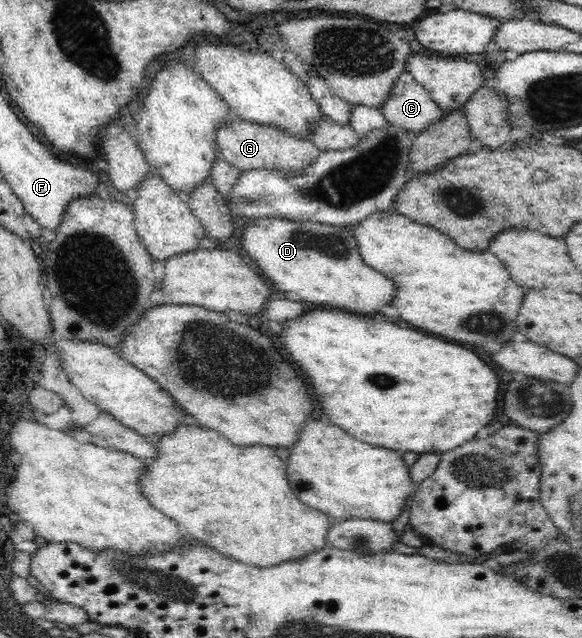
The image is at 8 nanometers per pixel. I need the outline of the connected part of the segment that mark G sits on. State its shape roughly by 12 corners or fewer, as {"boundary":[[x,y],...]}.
{"boundary":[[236,114],[216,128],[217,159],[285,173],[320,151],[281,127]]}

